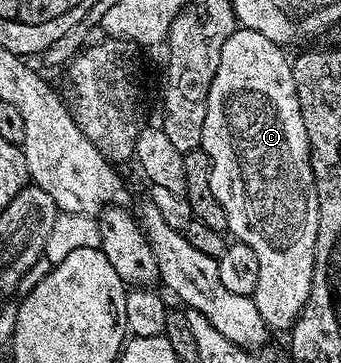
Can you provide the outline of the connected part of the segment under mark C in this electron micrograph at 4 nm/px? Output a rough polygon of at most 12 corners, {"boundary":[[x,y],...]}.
{"boundary":[[238,27],[201,150],[253,293],[285,332],[314,280],[318,192],[291,60]]}

